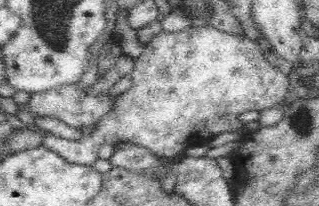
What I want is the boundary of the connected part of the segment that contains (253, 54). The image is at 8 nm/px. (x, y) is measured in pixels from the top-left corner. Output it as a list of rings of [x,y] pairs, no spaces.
[[[207,26],[207,27],[189,27],[188,29],[183,29],[177,33],[166,33],[162,32],[153,37],[149,43],[144,45],[144,50],[140,56],[135,60],[135,65],[132,69],[131,87],[124,93],[115,97],[115,103],[111,107],[111,111],[107,112],[98,123],[95,124],[91,129],[85,131],[84,136],[79,141],[71,141],[69,139],[63,139],[57,137],[48,131],[42,131],[42,145],[51,151],[55,151],[59,155],[63,156],[69,163],[77,163],[79,165],[91,166],[92,163],[98,158],[97,151],[103,143],[108,143],[111,145],[118,144],[119,142],[129,142],[130,144],[137,144],[141,147],[147,148],[153,155],[169,160],[171,158],[181,157],[187,147],[192,145],[200,145],[201,143],[207,143],[211,140],[211,137],[217,132],[225,132],[228,130],[234,130],[241,135],[245,134],[246,125],[243,124],[239,118],[241,113],[245,111],[261,111],[265,109],[271,109],[274,105],[283,104],[285,99],[285,94],[287,93],[287,87],[289,85],[290,77],[281,71],[278,67],[271,65],[263,56],[263,51],[261,51],[261,46],[248,38],[238,37],[237,35],[230,35],[229,33],[222,32],[219,28]]]

